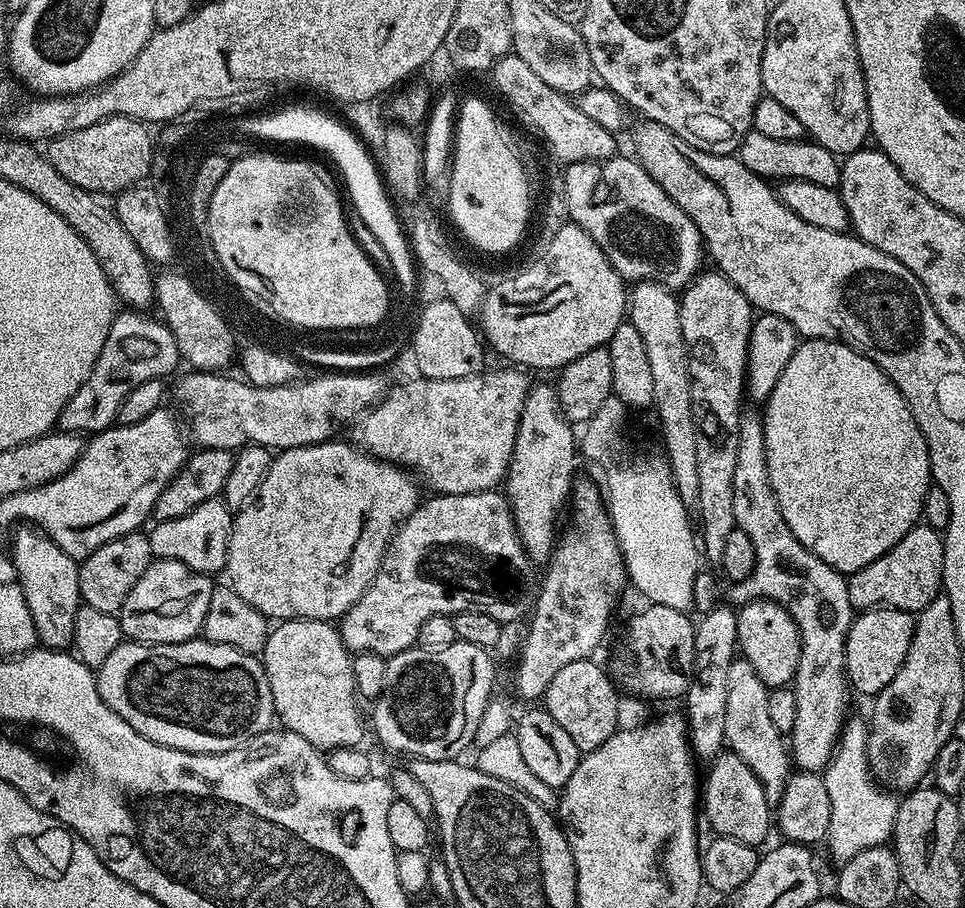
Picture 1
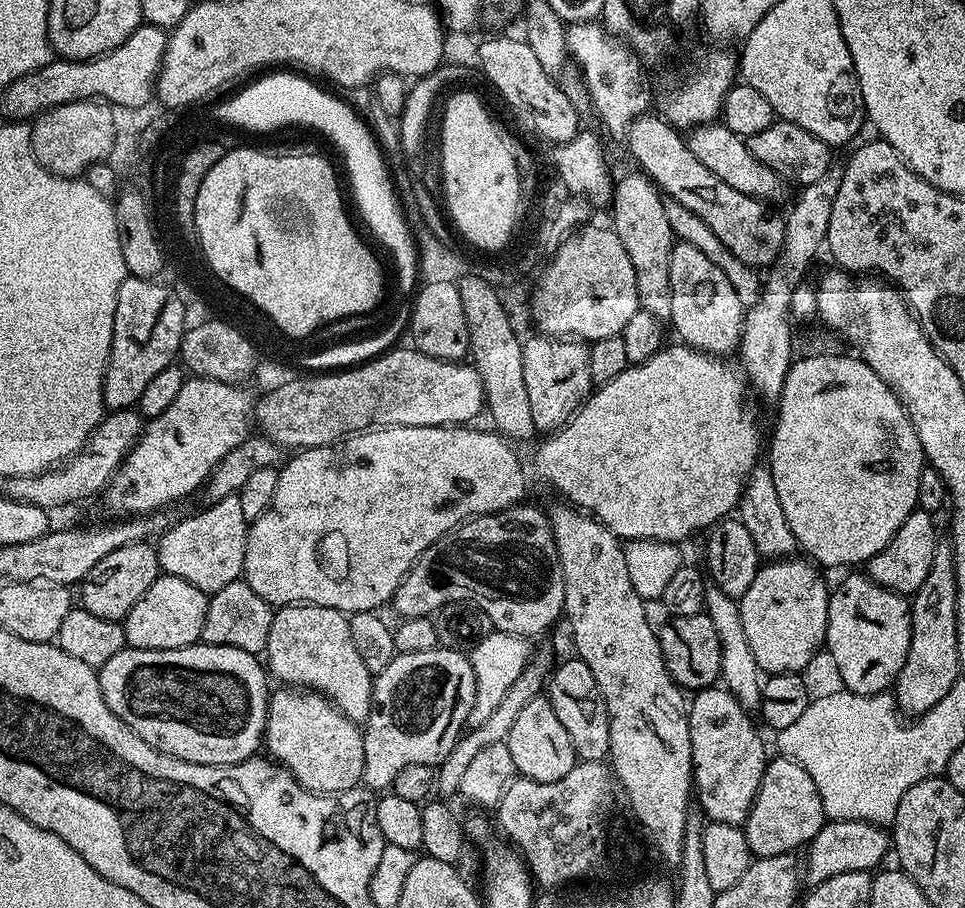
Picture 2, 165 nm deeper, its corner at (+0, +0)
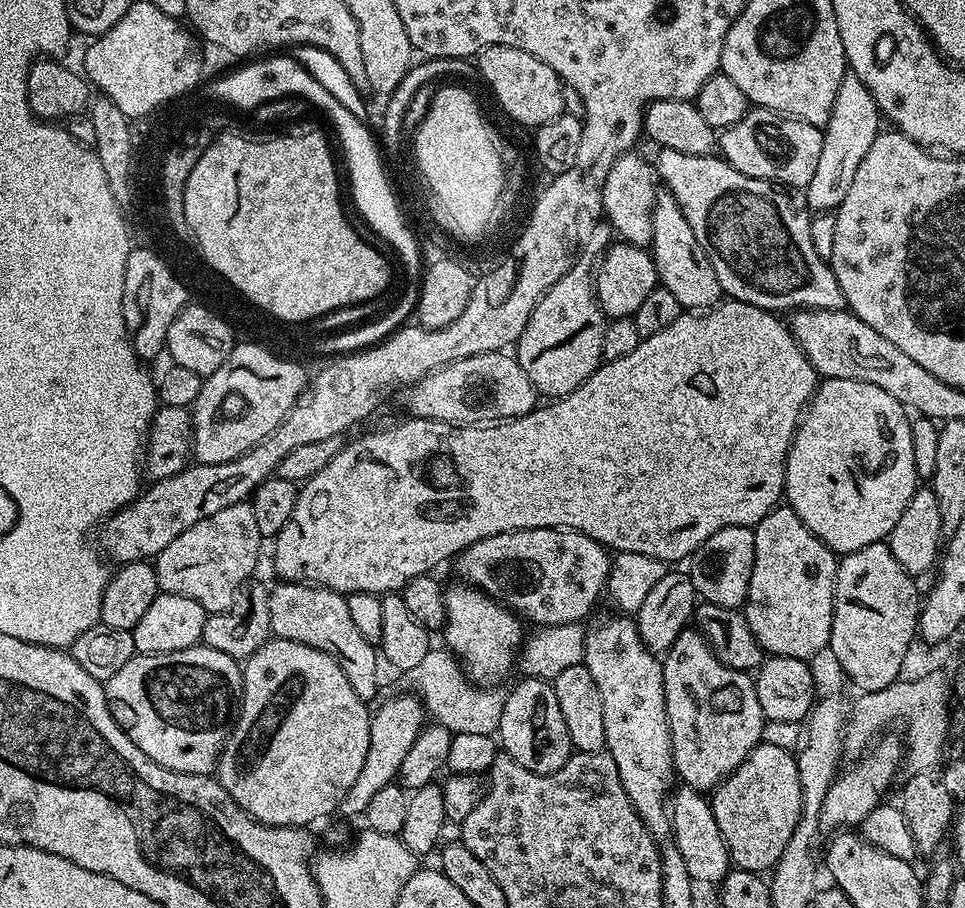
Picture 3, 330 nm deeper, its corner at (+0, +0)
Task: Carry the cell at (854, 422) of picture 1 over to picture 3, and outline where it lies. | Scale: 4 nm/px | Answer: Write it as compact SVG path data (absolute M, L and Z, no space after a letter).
M846 378L819 381L788 448L784 496L787 507L792 508L802 522L806 522L808 529L830 551L847 554L862 550L862 546L887 541L898 518L902 518L902 510L906 510L918 487L911 425L912 420L904 405L890 398L886 390L870 386L870 382L854 382Z

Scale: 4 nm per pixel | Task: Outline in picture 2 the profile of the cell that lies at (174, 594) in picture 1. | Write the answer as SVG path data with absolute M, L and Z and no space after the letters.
M163 574L157 576L150 590L146 590L146 594L134 602L122 621L127 647L170 650L197 643L202 634L202 622L206 622L207 605L208 596L198 590L198 586L190 586L190 582L182 578Z

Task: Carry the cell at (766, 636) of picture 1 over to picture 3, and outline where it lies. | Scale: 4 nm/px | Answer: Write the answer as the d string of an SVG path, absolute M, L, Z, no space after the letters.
M777 506L771 512L766 514L766 518L762 518L754 525L754 574L750 574L750 590L748 591L748 599L742 605L742 611L746 622L750 626L750 630L754 634L754 638L758 641L765 653L773 656L785 656L786 658L798 658L799 660L811 661L812 656L816 656L820 651L825 651L830 642L830 634L832 633L832 603L836 601L836 565L838 563L837 553L832 552L819 540L815 534L806 526L806 522L802 522L802 518L798 518L798 514L794 514L794 510L787 506Z

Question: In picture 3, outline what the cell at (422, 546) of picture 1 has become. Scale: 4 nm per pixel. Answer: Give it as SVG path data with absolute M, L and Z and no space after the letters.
M519 528L513 532L494 534L464 549L455 557L455 564L456 572L460 575L457 577L461 581L471 584L473 588L480 588L525 621L533 620L536 626L581 623L585 619L583 616L595 606L596 599L605 591L608 573L612 570L609 549L586 534L566 528Z

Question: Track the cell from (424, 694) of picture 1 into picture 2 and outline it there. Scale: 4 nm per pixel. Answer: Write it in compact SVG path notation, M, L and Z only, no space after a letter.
M437 646L422 654L397 654L386 670L374 676L370 714L362 725L363 783L372 790L388 790L398 770L406 766L439 766L465 731L475 697L472 661L465 653Z

